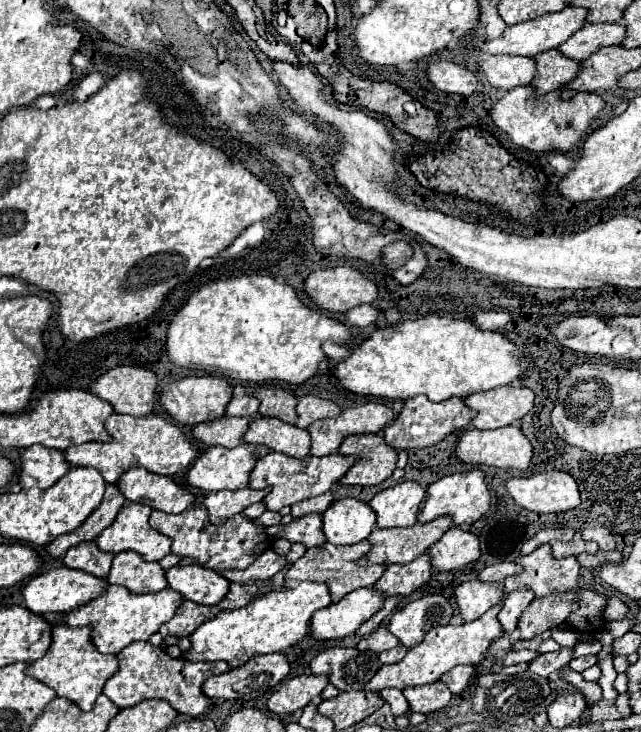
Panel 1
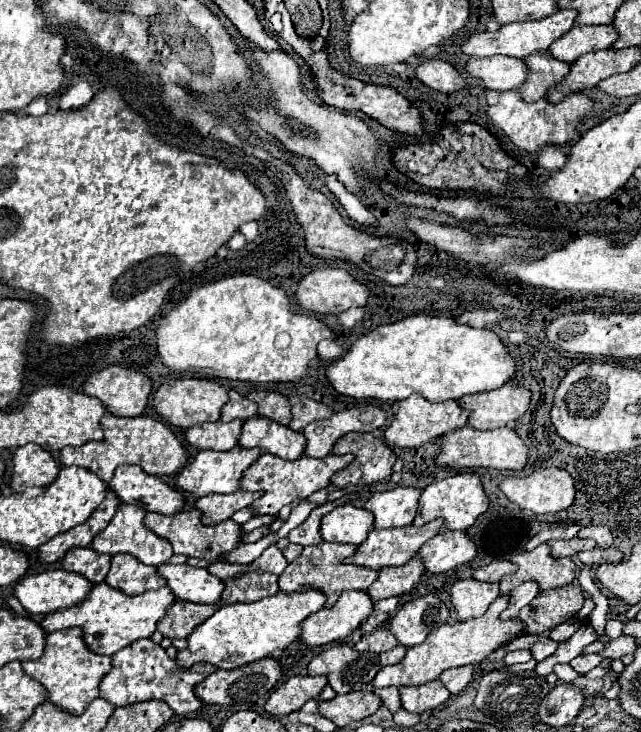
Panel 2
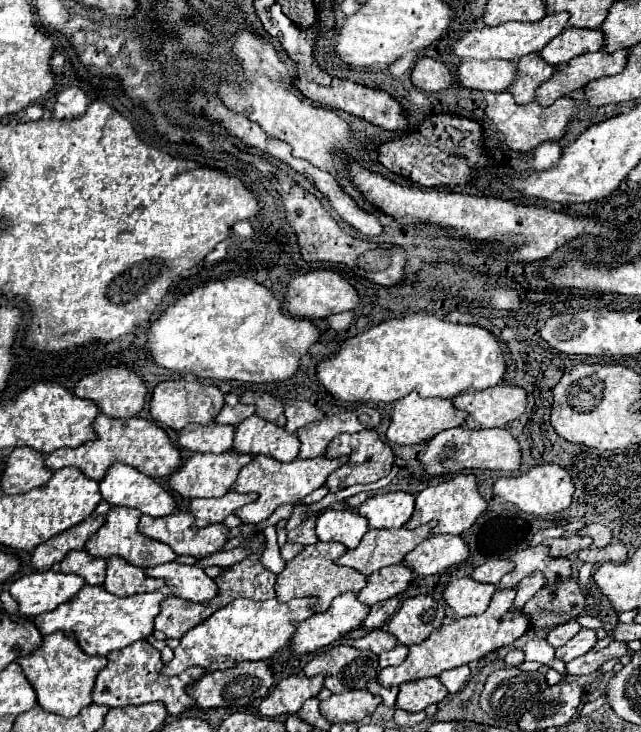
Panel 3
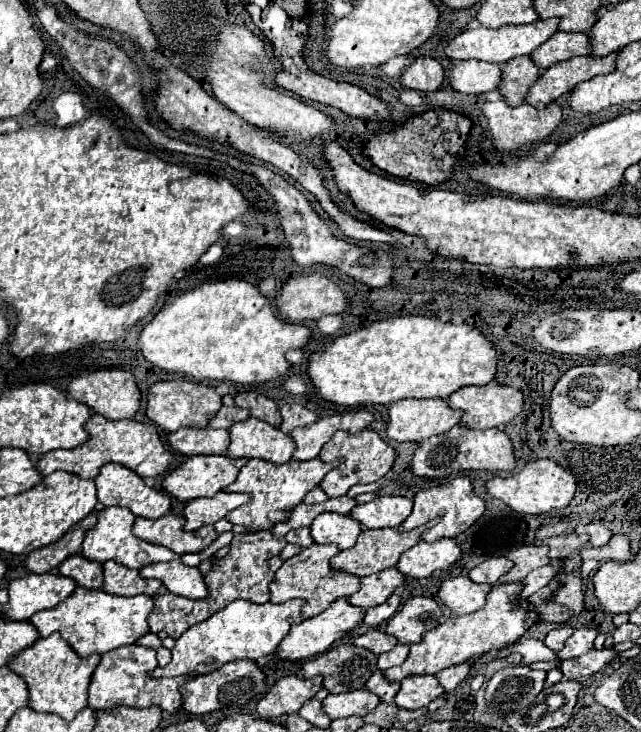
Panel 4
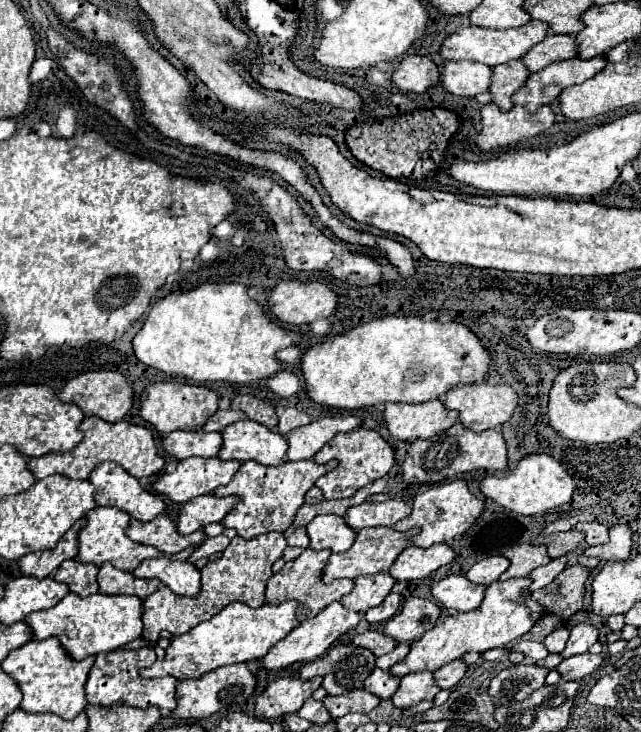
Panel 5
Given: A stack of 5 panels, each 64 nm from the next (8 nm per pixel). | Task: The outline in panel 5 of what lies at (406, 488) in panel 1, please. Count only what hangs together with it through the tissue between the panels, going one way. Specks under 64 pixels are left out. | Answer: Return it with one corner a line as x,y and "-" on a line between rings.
386,500
386,502
364,502
358,506
352,506
344,514
344,522
354,528
366,528
366,526
394,526
402,518
410,516
412,506
402,500

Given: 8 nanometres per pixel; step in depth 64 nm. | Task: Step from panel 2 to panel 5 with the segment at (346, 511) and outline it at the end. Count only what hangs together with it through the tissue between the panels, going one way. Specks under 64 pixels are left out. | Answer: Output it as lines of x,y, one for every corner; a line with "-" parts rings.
334,514
312,518
306,524
306,534
310,538
308,548
330,550
334,554
350,550
356,536
356,532
350,526
346,526
346,522
340,516

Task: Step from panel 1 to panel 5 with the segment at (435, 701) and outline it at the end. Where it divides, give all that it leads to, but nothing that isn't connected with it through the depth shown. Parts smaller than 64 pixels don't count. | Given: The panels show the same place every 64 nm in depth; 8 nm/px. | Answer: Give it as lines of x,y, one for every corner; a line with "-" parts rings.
412,672
402,678
400,688
392,696
392,704
398,708
410,708
422,700
432,700
438,692
440,686
434,682
432,672

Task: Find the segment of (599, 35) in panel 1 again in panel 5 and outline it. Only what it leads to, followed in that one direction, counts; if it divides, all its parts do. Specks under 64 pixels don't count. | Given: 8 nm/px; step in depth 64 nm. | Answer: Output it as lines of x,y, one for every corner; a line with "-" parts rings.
548,34
540,44
534,44
526,56
522,56
524,66
530,72
538,72
546,68
552,62
576,58
576,44
572,36
560,36
560,34

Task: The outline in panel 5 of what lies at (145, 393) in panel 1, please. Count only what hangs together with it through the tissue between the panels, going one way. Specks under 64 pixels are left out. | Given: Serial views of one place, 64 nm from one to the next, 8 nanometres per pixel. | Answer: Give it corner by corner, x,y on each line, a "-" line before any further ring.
112,370
84,372
84,374
68,380
64,384
64,388
58,392
58,398
62,402
72,402
72,404
80,406
80,410
86,416
98,416
106,422
118,422
132,408
132,384
126,382
124,374
120,374
120,372
112,372

